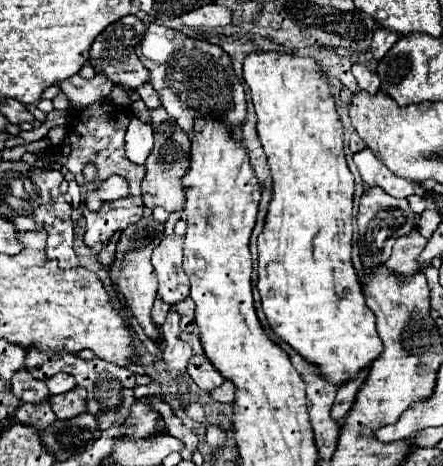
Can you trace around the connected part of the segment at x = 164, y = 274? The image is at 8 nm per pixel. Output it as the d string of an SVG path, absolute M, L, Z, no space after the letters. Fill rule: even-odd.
M170 235L160 241L152 253L152 265L158 275L158 297L172 305L188 297L190 283L182 269L182 237Z

